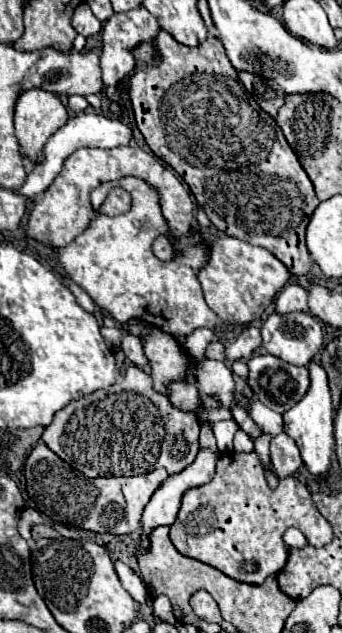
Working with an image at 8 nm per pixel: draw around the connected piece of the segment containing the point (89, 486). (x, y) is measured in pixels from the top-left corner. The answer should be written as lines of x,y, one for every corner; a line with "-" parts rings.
38,442
24,464
26,492
36,504
36,508
58,524
70,528
100,532
100,534
130,534
140,528
142,510
148,504
154,490
168,478
166,470
158,468
150,474
132,478
86,478
84,474
74,474
74,470
62,462
44,442

